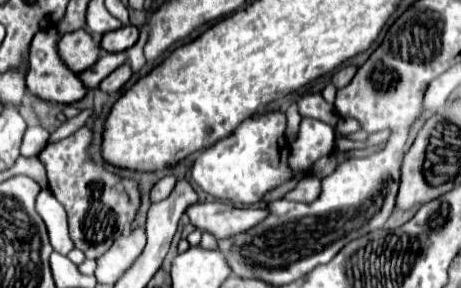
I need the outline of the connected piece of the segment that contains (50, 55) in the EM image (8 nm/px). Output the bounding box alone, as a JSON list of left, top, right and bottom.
[27,27,87,103]

